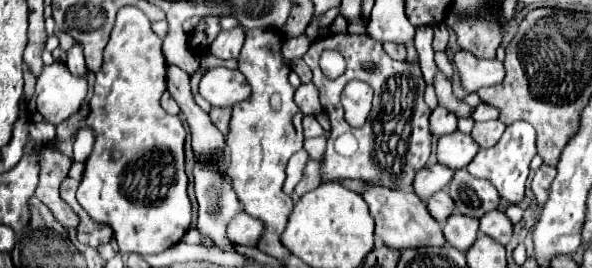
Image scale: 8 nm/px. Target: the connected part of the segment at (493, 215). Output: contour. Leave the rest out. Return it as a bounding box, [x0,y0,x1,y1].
[479,210,513,244]

